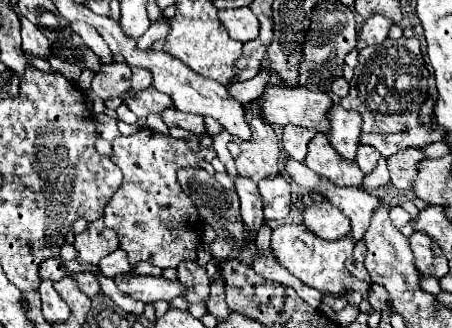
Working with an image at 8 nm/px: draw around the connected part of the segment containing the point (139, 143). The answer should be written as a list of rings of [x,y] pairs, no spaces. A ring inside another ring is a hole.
[[[139,129],[135,135],[119,137],[113,143],[111,161],[123,171],[123,183],[105,207],[103,221],[119,237],[119,247],[127,251],[135,269],[141,261],[157,267],[177,267],[181,261],[197,263],[197,247],[203,243],[203,225],[191,197],[183,195],[177,183],[177,169],[201,167],[199,161],[217,157],[213,147],[193,151],[187,139],[173,139],[153,129]]]

